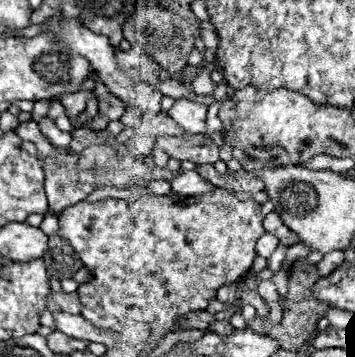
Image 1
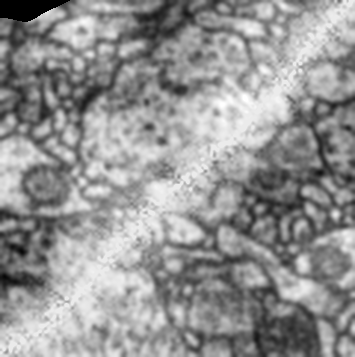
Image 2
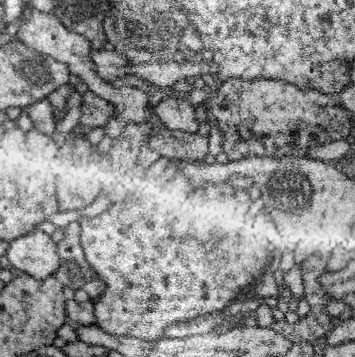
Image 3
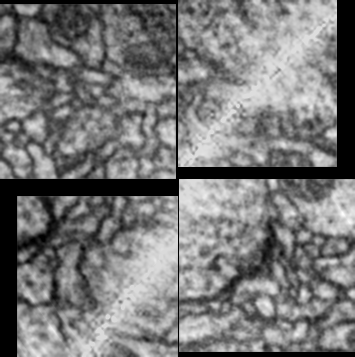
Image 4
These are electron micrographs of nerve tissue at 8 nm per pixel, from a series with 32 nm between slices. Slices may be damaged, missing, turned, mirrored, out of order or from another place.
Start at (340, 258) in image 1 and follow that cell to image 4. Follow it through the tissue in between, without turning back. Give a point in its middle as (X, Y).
(334, 245)

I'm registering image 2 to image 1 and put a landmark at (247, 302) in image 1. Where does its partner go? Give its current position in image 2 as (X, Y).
(81, 75)

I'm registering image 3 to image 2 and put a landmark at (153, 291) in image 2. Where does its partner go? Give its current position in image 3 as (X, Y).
(213, 56)

